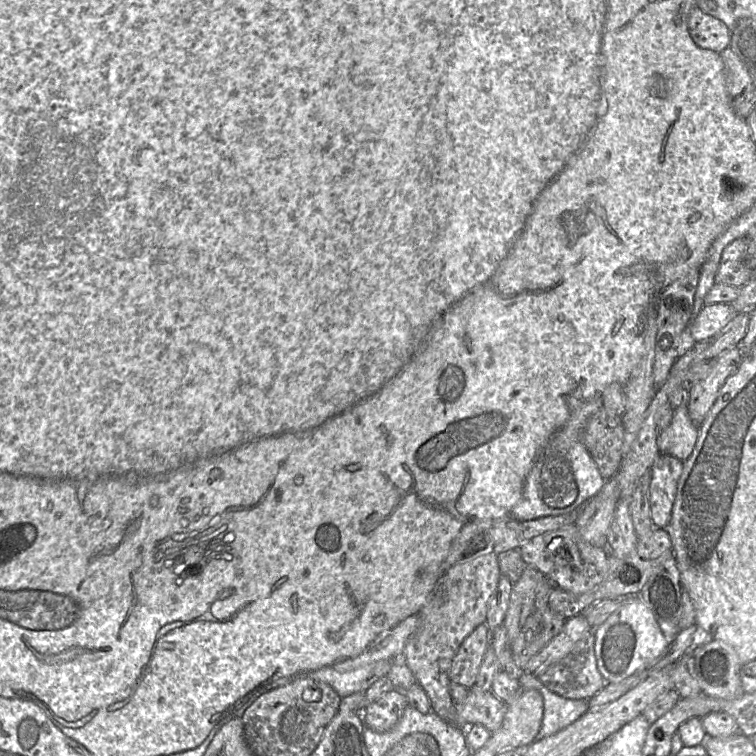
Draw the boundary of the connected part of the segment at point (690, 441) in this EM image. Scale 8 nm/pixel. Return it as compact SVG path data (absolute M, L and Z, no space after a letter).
M688 406L673 409L670 425L657 436L661 455L671 455L686 461L695 447L699 426L690 418Z

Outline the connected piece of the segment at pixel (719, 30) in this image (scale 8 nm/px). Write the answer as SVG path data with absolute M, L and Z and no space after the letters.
M697 6L690 11L688 30L693 41L701 48L721 53L730 46L732 34L727 25Z

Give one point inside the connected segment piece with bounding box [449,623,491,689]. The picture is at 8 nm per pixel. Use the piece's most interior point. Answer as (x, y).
(465, 667)

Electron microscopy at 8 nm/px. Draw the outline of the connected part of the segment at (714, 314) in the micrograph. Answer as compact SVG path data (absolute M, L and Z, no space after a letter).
M731 303L705 305L691 320L690 333L697 343L707 340L718 334L737 314Z

